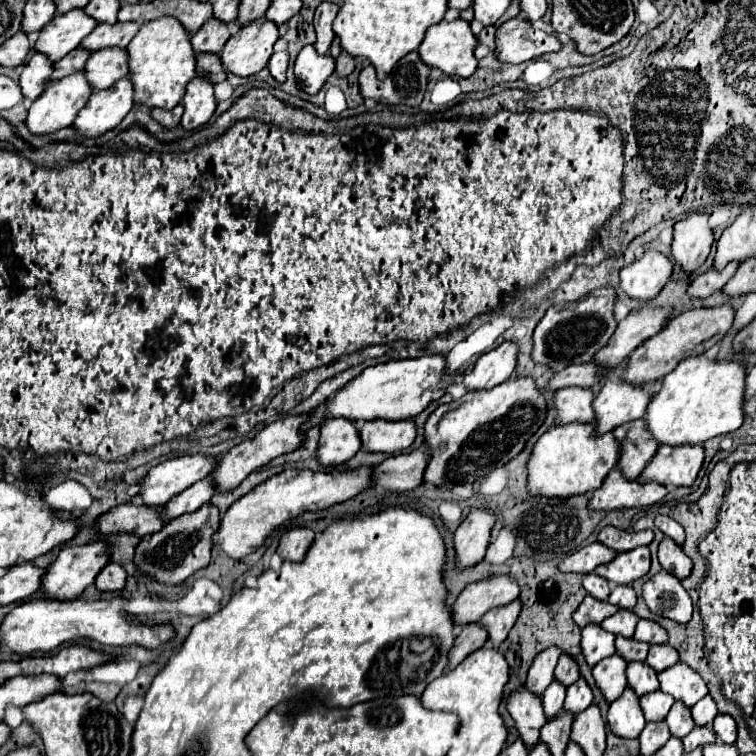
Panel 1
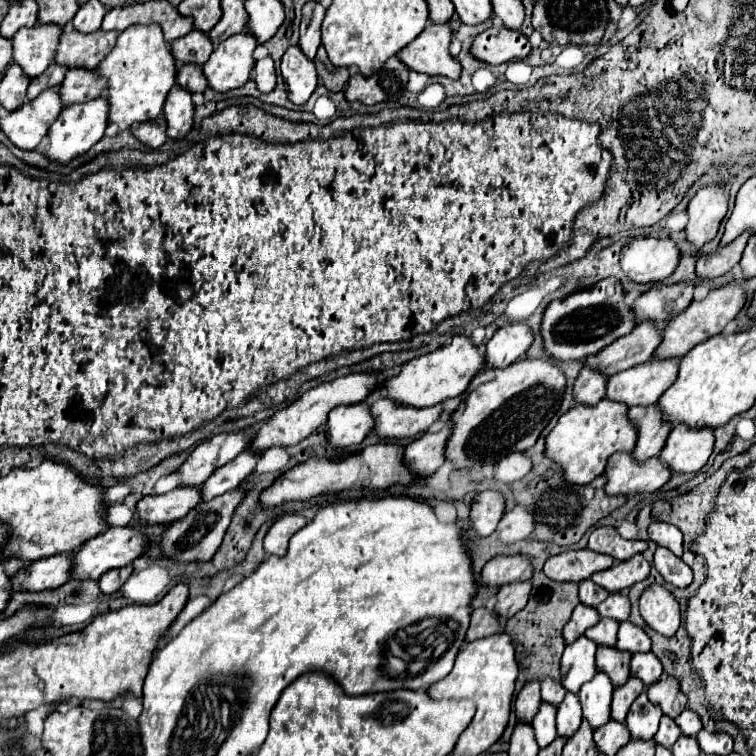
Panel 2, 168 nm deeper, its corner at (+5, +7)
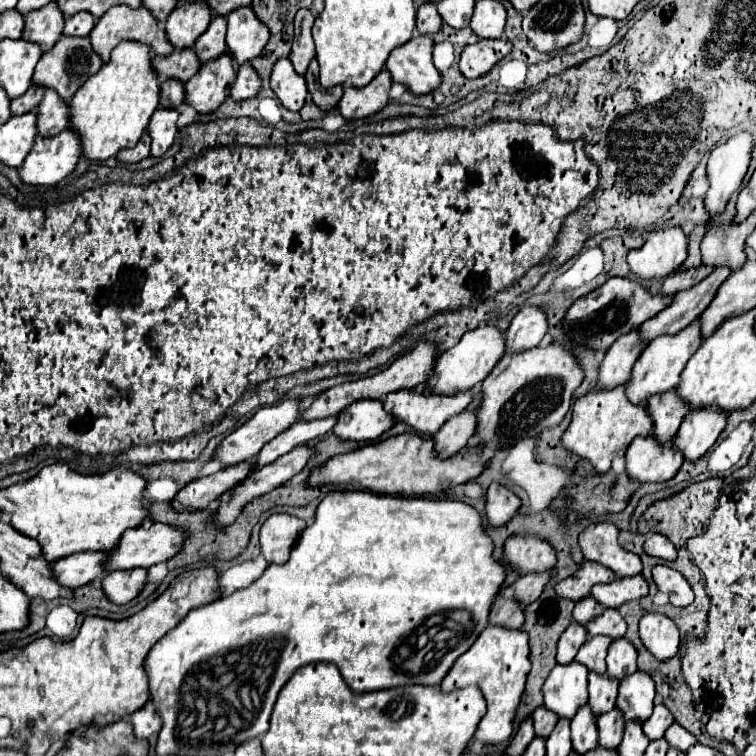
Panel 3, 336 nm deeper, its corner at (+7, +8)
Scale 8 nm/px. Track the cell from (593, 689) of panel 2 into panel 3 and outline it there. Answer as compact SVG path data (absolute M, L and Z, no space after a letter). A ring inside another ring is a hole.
M584 705L572 719L572 749L578 755L584 755L598 745L598 727L588 705Z

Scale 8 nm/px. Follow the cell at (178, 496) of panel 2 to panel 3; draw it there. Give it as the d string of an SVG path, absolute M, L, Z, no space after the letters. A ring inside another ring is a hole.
M256 461L236 463L232 467L226 467L224 471L208 477L200 477L192 483L188 483L178 495L176 495L176 509L178 511L196 511L206 509L214 501L218 501L224 493L232 491L236 485L240 485L252 471L256 469Z

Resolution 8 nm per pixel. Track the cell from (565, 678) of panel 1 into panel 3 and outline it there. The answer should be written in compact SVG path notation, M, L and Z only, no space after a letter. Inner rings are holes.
M538 707L534 711L534 715L532 715L532 721L534 721L534 733L536 733L536 737L548 739L548 735L552 733L558 717L552 711L548 711L546 707Z

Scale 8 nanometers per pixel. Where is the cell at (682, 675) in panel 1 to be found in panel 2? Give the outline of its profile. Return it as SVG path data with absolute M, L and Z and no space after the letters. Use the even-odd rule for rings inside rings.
M666 672L662 674L662 680L658 680L658 684L652 684L646 690L646 694L650 702L658 702L662 706L662 712L670 718L676 718L686 708L686 694L678 688L678 680L666 676Z

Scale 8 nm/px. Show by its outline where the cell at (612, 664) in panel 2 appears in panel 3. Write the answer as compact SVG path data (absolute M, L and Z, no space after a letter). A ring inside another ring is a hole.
M588 675L588 705L594 717L600 717L602 713L608 713L614 709L616 703L616 691L618 683L614 679L608 679L608 675Z

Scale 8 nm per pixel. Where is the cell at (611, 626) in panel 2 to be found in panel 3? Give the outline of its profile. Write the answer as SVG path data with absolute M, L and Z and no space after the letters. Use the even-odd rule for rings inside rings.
M596 635L592 637L590 641L586 641L578 655L576 655L576 661L582 663L588 671L594 671L598 675L604 675L606 673L606 653L608 653L608 647L610 647L610 641L608 637L604 635Z

